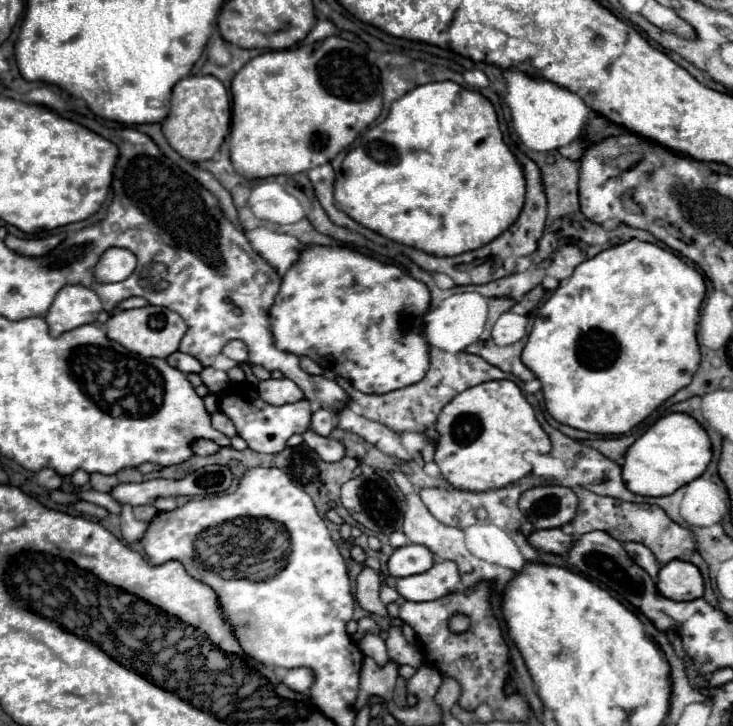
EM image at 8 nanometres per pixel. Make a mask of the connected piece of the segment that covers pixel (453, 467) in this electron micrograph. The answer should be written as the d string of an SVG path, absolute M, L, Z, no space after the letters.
M490 380L478 386L472 386L458 394L450 404L444 406L436 420L436 430L440 434L436 444L434 462L438 464L440 472L448 478L454 488L470 490L470 492L486 492L510 486L518 482L532 470L532 464L524 460L526 452L548 454L550 452L550 438L538 424L534 416L534 408L522 396L520 388L510 380Z

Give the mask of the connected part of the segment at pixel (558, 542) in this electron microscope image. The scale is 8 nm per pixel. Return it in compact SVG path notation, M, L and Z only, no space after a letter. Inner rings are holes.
M556 528L556 530L536 530L528 540L534 548L538 548L542 552L552 552L552 554L566 554L574 544L574 538L564 534L560 528Z

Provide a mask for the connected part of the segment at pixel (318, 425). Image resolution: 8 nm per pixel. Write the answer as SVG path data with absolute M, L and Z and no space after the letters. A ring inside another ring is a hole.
M320 408L312 414L312 430L320 436L330 436L330 432L336 428L336 414L330 408Z

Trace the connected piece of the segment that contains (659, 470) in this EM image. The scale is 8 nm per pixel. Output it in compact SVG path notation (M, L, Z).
M674 412L650 426L626 452L622 478L640 496L670 496L680 486L702 476L712 458L712 444L706 430L688 414Z

